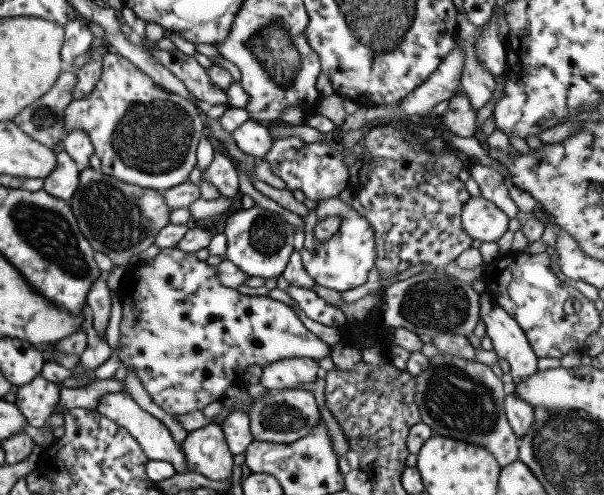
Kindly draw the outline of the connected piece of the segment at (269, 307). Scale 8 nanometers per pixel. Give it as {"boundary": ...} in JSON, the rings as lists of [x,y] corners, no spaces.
{"boundary":[[[165,248],[158,249],[157,255],[151,261],[147,259],[145,263],[140,265],[131,265],[129,271],[126,272],[124,280],[120,286],[120,302],[122,305],[121,319],[119,321],[119,342],[118,342],[118,360],[126,367],[131,367],[139,381],[151,398],[153,403],[159,405],[163,411],[172,415],[183,415],[191,411],[203,409],[205,405],[209,405],[212,401],[222,400],[223,393],[229,385],[240,383],[240,378],[251,364],[258,364],[260,367],[265,366],[269,362],[275,362],[279,359],[288,357],[308,357],[309,359],[319,360],[330,355],[330,346],[319,340],[317,336],[309,332],[297,315],[282,302],[273,300],[267,296],[261,295],[245,295],[237,292],[236,289],[225,287],[218,282],[215,277],[216,267],[208,265],[205,261],[198,260],[193,253],[179,251],[179,249]]]}

